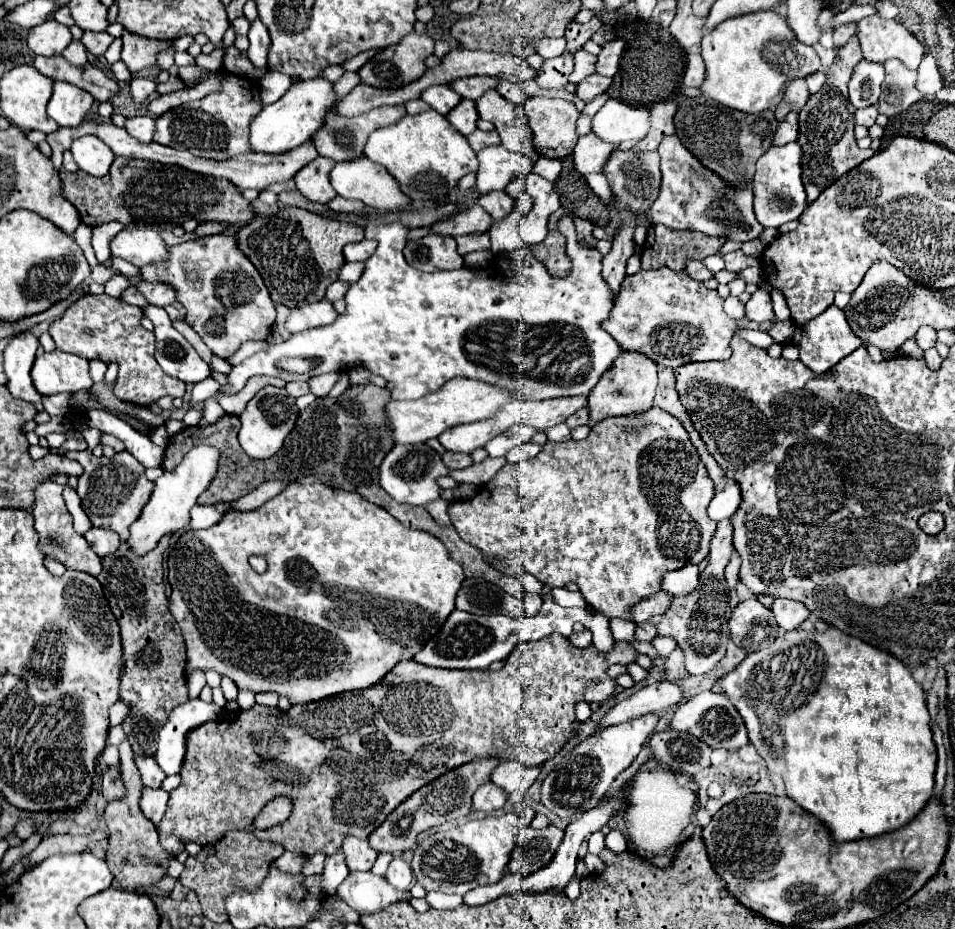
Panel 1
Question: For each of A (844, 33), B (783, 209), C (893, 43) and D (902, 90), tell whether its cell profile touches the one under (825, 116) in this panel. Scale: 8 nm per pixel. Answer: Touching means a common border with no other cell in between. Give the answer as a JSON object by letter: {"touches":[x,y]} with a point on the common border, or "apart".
{"A":{"touches":[847,41]},"B":{"touches":[801,171]},"C":{"touches":[859,44]},"D":"apart"}

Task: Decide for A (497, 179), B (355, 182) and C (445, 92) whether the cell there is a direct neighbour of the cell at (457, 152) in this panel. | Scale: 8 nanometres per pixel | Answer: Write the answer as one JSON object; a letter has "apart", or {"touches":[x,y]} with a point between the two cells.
{"A":{"touches":[478,162]},"B":{"touches":[391,175]},"C":{"touches":[437,112]}}

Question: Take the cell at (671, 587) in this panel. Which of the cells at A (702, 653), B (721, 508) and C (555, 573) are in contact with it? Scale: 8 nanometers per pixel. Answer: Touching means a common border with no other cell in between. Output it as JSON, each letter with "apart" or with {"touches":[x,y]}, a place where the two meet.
{"A":{"touches":[691,590]},"B":"apart","C":{"touches":[674,569]}}

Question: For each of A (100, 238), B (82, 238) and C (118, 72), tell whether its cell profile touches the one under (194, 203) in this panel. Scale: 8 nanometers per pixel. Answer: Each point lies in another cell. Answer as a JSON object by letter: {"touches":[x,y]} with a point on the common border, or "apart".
{"A":{"touches":[109,222]},"B":{"touches":[87,224]},"C":"apart"}

